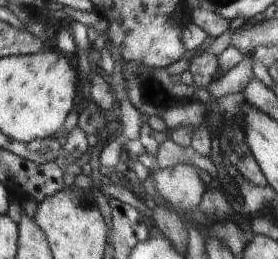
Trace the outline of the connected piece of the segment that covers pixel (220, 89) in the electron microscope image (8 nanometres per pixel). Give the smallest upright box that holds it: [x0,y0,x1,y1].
[206,56,255,98]

